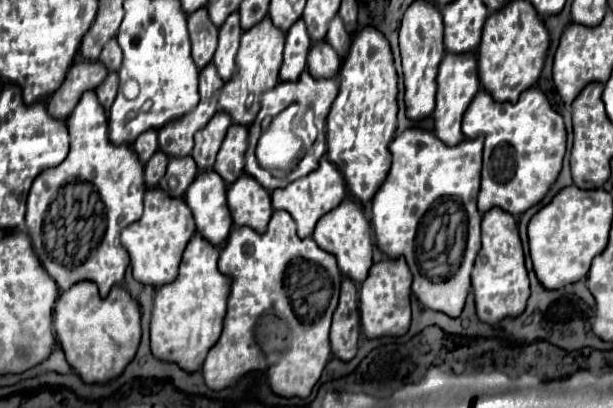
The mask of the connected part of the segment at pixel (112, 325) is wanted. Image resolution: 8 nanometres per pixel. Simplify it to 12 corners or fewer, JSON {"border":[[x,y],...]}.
{"border":[[93,282],[59,296],[53,328],[85,384],[117,378],[141,342],[139,304]]}

